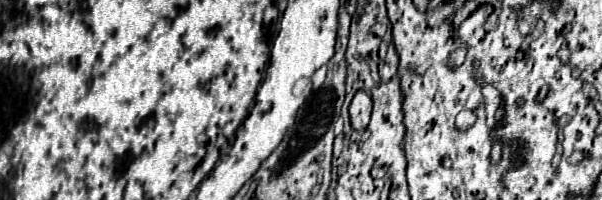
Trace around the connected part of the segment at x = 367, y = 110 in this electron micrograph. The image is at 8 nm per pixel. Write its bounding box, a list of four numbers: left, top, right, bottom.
[349,91,373,131]

